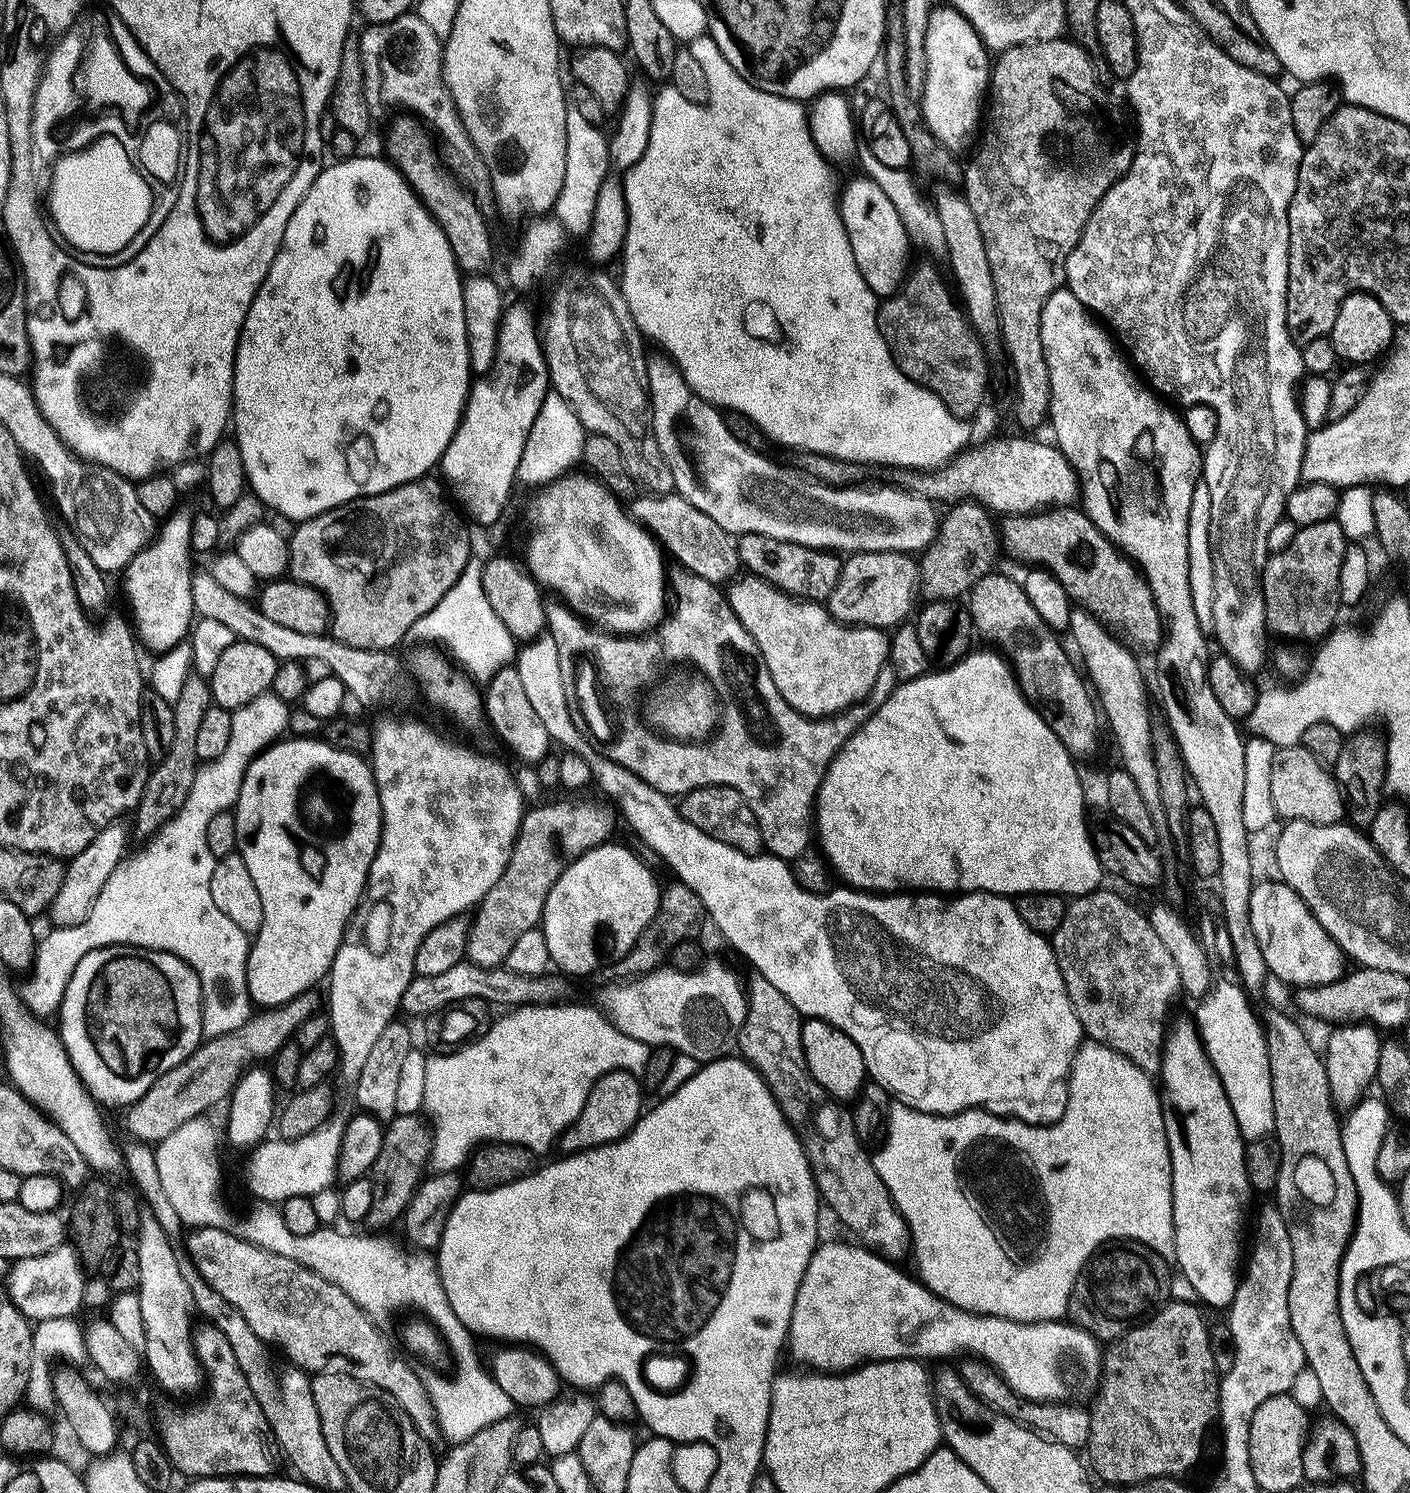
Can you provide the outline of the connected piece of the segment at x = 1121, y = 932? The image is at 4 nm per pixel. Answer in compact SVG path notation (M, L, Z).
M1097 890L1085 896L1075 897L1068 905L1066 918L1062 918L1062 926L1058 926L1058 930L1050 937L1050 943L1054 954L1058 958L1058 966L1062 970L1062 978L1066 982L1066 990L1070 994L1070 1002L1078 1014L1080 1024L1084 1028L1085 1037L1089 1041L1105 1044L1110 1050L1130 1058L1130 1062L1134 1062L1144 1072L1156 1074L1159 1073L1161 1066L1164 1065L1164 1042L1167 1040L1170 1031L1169 1025L1166 1026L1164 1023L1167 1022L1168 1015L1172 1012L1172 1003L1179 996L1182 996L1178 966L1174 966L1174 958L1170 958L1170 950L1166 950L1166 945L1162 943L1162 938L1158 938L1158 934L1154 934L1154 926L1151 919L1145 913L1143 916L1128 901L1123 900L1118 893L1104 891Z

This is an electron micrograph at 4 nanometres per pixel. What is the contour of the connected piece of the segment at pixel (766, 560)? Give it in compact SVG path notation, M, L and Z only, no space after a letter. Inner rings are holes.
M762 534L741 536L738 540L738 560L749 573L772 584L786 596L803 598L809 602L826 602L838 588L844 560L828 550L803 548L790 542L778 542Z

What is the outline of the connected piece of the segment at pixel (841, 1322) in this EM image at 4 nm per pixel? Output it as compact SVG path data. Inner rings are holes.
M821 1243L812 1255L810 1266L806 1270L806 1278L802 1278L802 1286L798 1290L798 1298L794 1302L794 1314L792 1325L788 1331L787 1347L792 1348L792 1356L800 1365L808 1370L815 1370L820 1374L847 1374L857 1366L863 1366L869 1362L882 1360L914 1360L917 1362L929 1362L928 1360L952 1360L955 1356L977 1356L977 1361L983 1362L991 1368L996 1375L1008 1383L1013 1392L1021 1400L1043 1402L1045 1404L1063 1404L1065 1402L1080 1402L1083 1396L1095 1397L1100 1390L1100 1382L1104 1379L1106 1371L1106 1352L1101 1341L1081 1328L1073 1326L1068 1322L1021 1322L1019 1320L1005 1320L1002 1316L978 1316L975 1312L965 1312L962 1308L956 1308L953 1304L947 1304L942 1298L938 1298L929 1288L925 1288L919 1279L907 1276L899 1272L895 1263L889 1262L883 1256L863 1247L851 1248L848 1244Z

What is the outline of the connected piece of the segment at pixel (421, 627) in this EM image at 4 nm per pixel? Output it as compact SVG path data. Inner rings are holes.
M473 562L466 566L462 578L458 578L458 586L438 602L438 606L422 622L414 626L412 636L420 640L441 640L449 644L453 652L464 662L467 671L473 677L489 677L503 668L509 667L517 659L518 641L512 637L510 630L494 614L494 606L490 606L490 598L486 598L484 589L484 564Z

